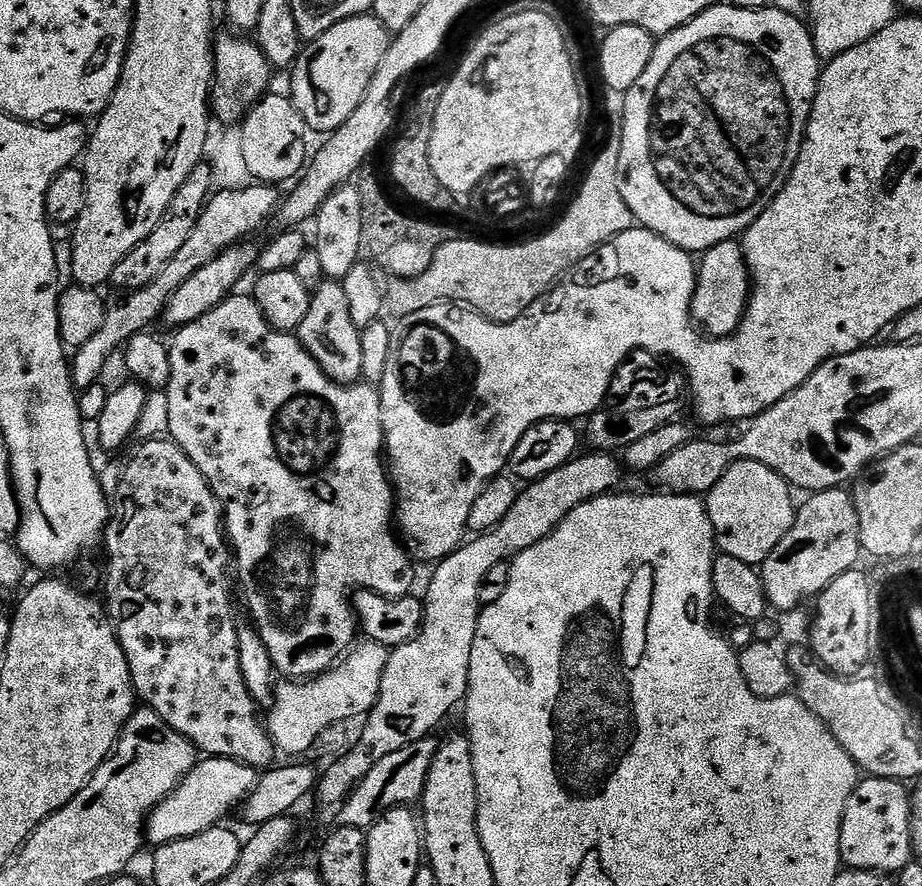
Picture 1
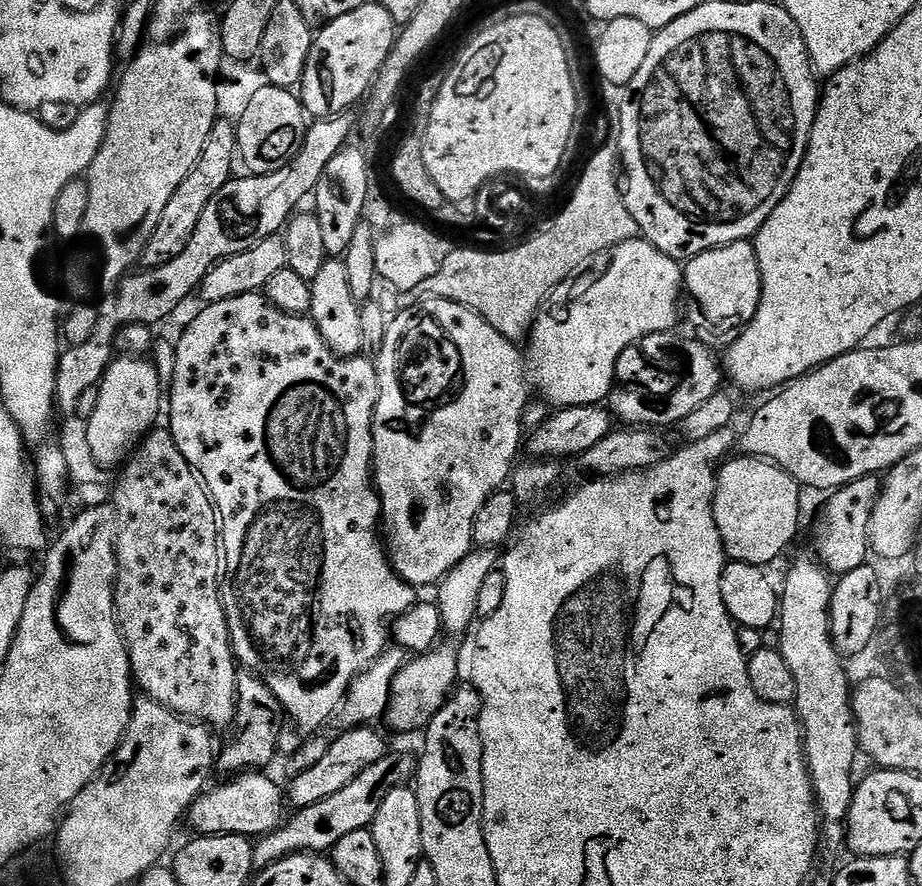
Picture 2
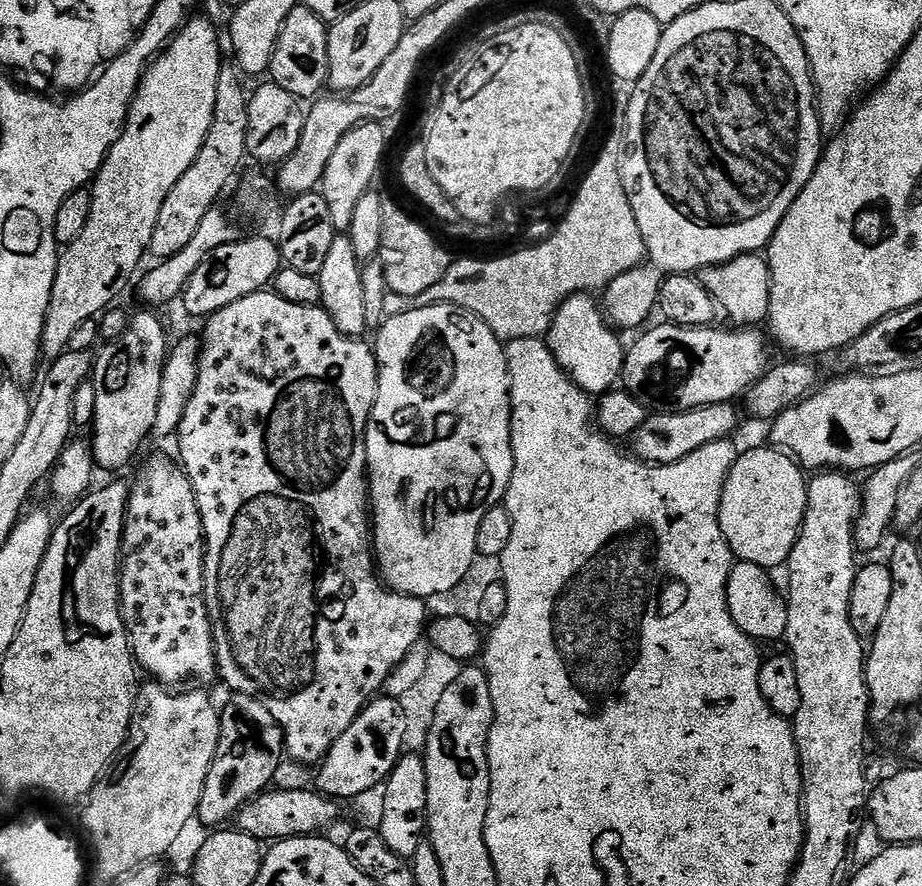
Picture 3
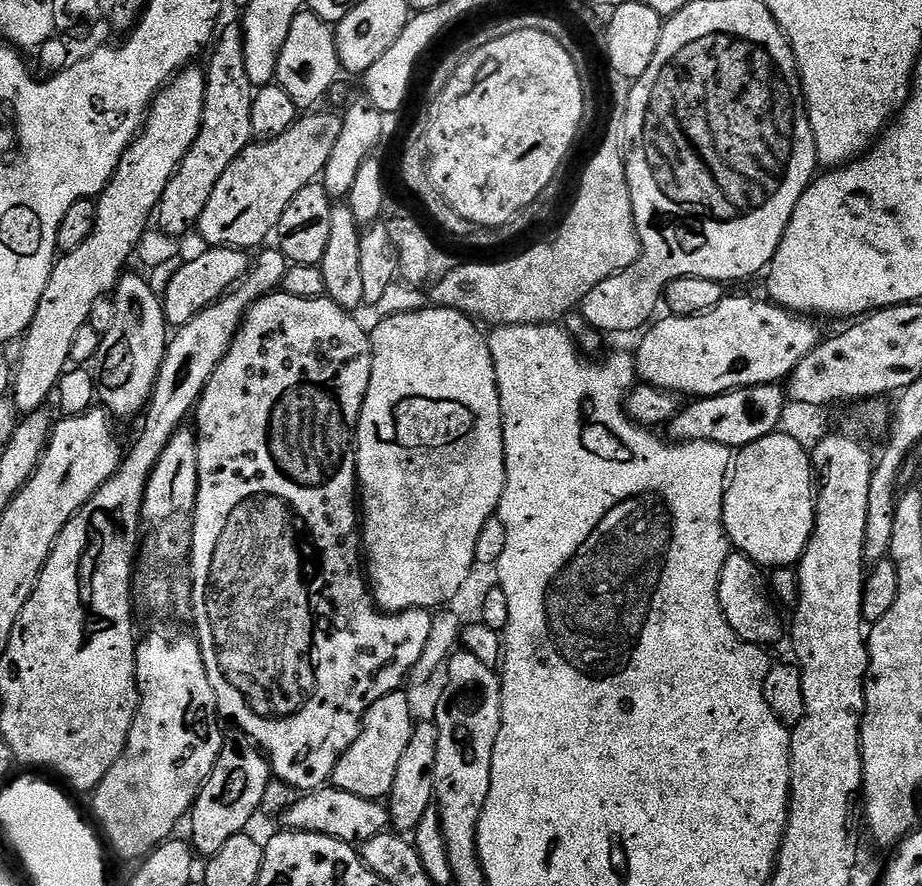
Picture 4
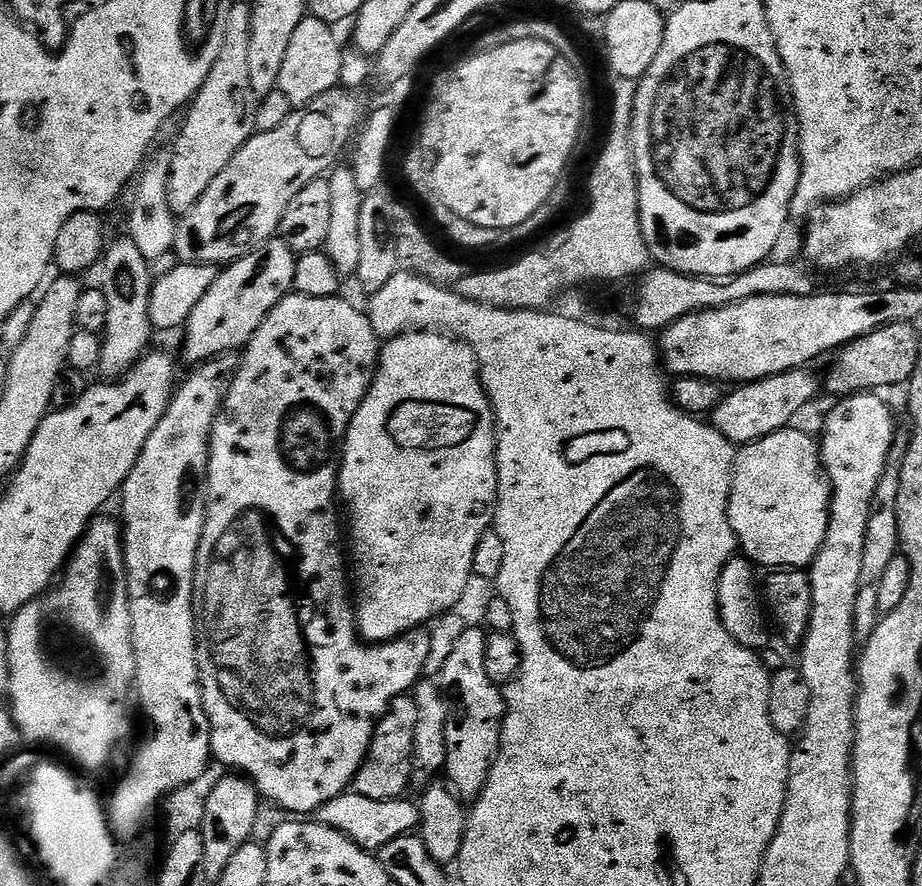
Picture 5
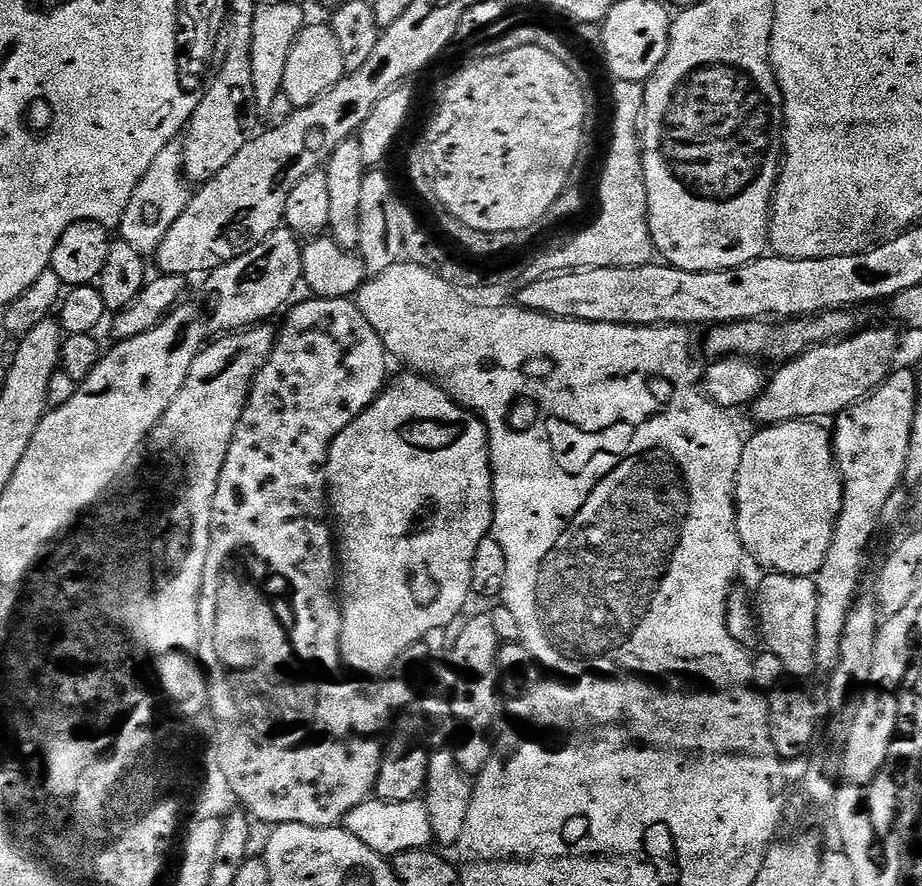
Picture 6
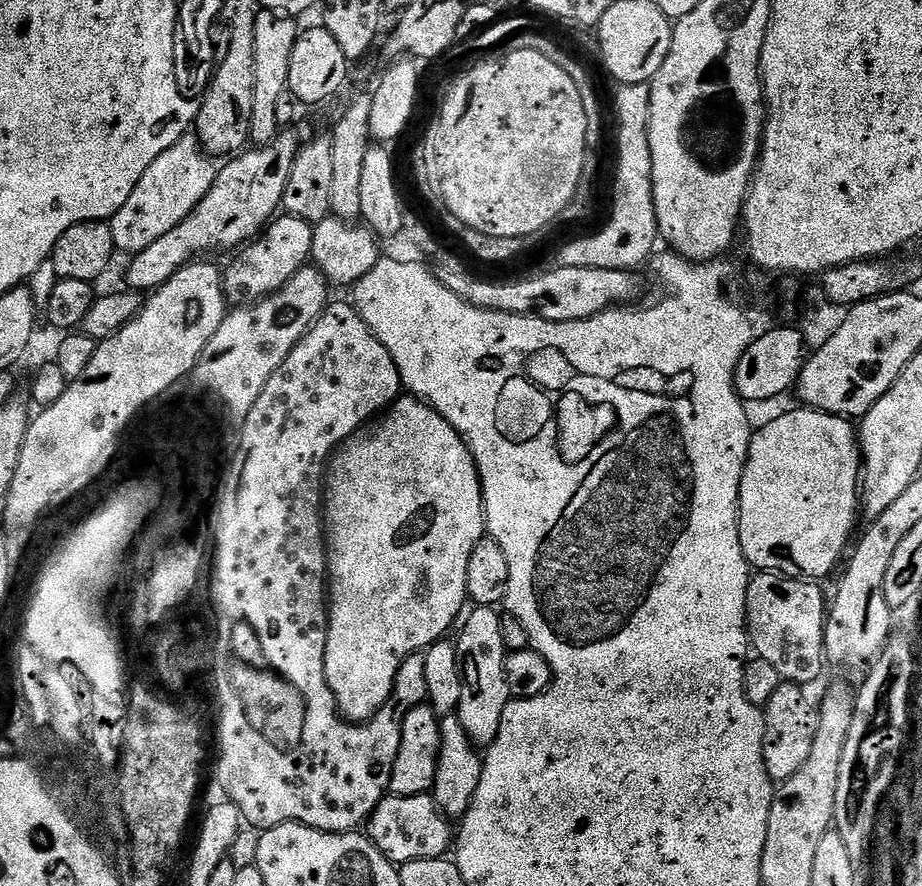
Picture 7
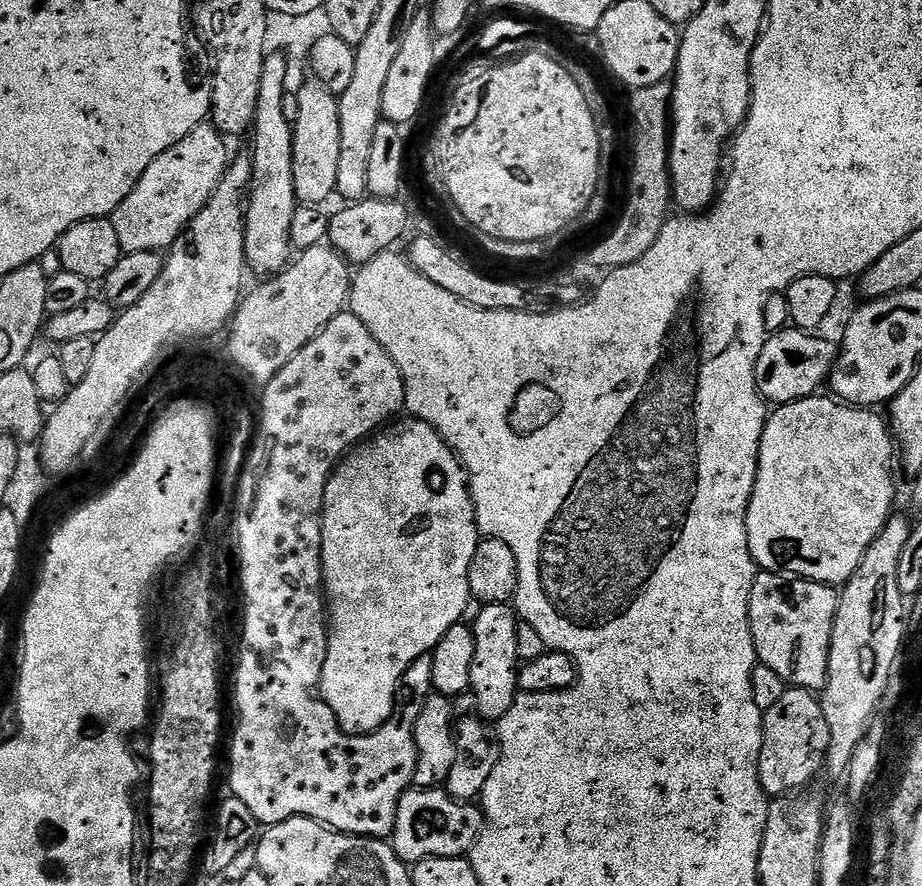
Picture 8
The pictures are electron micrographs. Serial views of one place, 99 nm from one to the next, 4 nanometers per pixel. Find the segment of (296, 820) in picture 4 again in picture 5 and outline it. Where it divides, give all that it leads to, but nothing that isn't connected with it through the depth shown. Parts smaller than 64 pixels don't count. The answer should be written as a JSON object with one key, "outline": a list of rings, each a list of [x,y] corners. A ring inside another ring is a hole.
{"outline":[[[354,790],[346,791],[338,798],[330,798],[330,802],[326,802],[326,806],[318,809],[314,816],[319,823],[347,836],[365,850],[379,850],[386,846],[386,842],[394,842],[394,838],[415,833],[420,822],[419,807],[413,801],[411,804],[408,798],[375,800]]]}

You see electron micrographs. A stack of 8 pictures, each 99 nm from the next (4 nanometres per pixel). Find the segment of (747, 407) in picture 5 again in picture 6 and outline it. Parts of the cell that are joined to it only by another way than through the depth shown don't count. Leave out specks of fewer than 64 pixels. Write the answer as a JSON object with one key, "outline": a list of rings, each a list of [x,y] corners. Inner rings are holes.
{"outline":[[[865,327],[855,334],[844,337],[831,344],[818,344],[808,349],[793,360],[781,363],[775,373],[771,373],[768,385],[764,387],[756,400],[750,405],[750,412],[756,415],[757,425],[784,424],[788,420],[816,420],[829,416],[835,418],[847,408],[854,407],[857,402],[864,400],[875,388],[879,388],[888,379],[897,363],[896,351],[900,348],[900,336],[892,328]]]}

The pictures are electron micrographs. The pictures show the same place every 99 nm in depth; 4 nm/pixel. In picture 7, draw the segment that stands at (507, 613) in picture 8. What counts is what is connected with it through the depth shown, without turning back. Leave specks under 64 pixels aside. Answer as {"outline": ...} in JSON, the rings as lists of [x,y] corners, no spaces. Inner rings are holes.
{"outline":[[[476,606],[471,610],[473,612],[469,611],[459,625],[460,640],[455,641],[464,683],[458,715],[473,744],[487,746],[494,742],[494,738],[498,738],[502,710],[506,710],[510,699],[506,682],[506,658],[509,651],[502,642],[501,613],[496,613],[499,611],[492,606]]]}

